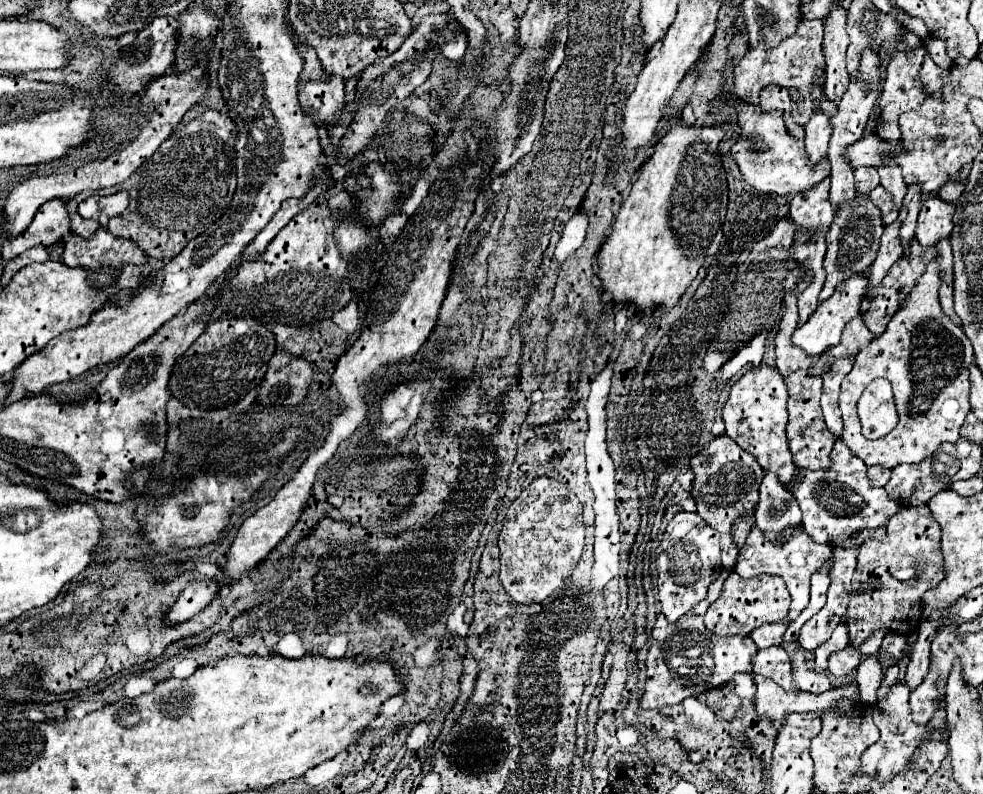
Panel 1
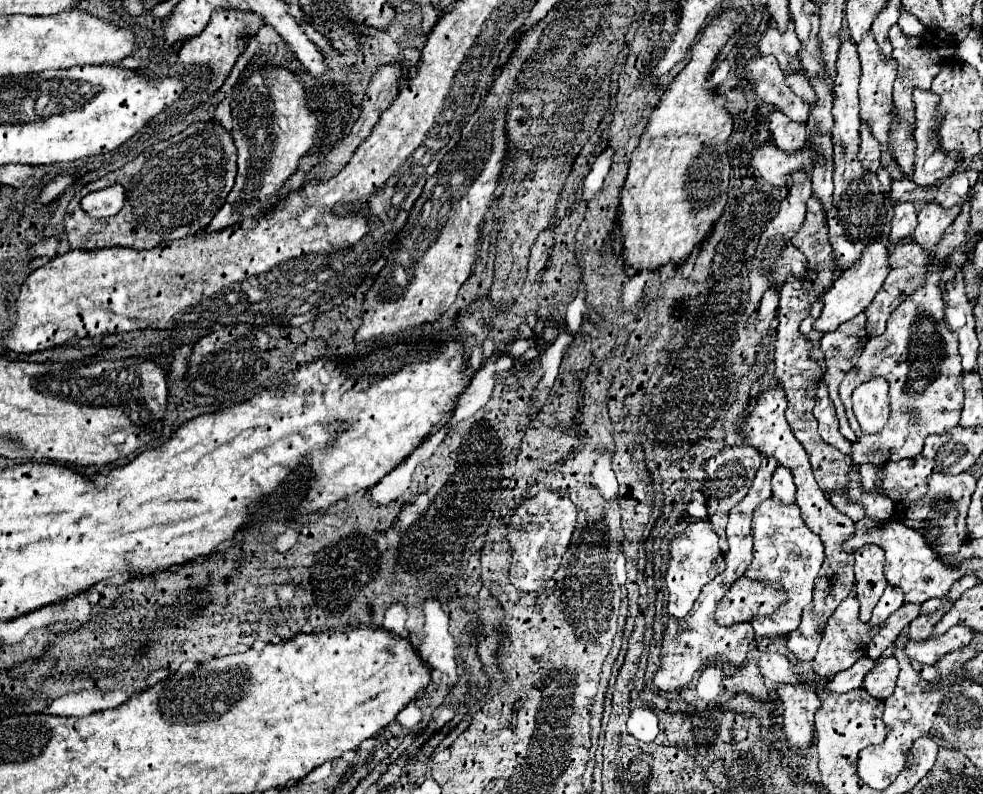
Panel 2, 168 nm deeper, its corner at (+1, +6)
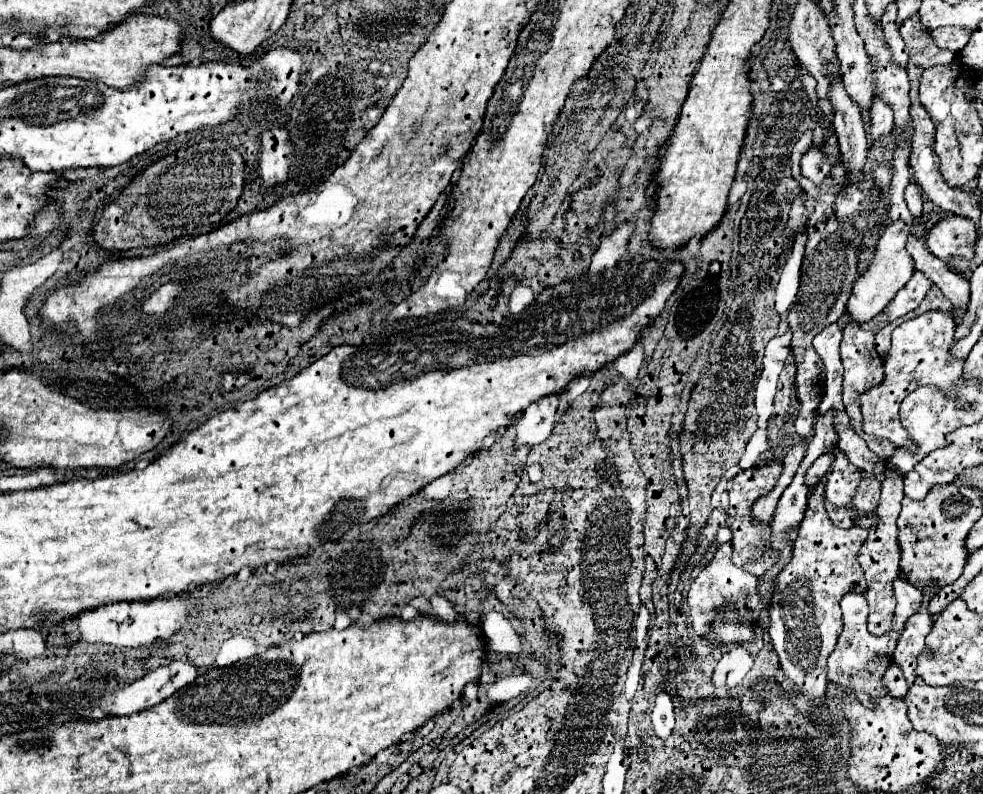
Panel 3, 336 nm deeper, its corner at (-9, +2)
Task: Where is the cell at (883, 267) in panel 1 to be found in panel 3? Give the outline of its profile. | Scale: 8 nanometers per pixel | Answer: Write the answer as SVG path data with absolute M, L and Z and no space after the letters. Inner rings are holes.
M916 183L908 185L908 191L904 193L906 205L914 217L922 217L922 191L916 189Z

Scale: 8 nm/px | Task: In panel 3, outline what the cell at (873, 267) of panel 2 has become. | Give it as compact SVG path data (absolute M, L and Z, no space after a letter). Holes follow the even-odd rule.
M916 219L912 227L908 227L906 223L890 223L886 227L886 231L882 233L882 237L880 237L880 241L876 245L876 255L874 255L872 263L854 281L852 295L850 295L848 305L846 305L846 313L848 313L850 321L854 321L854 323L866 323L876 313L880 313L894 299L894 295L908 283L908 279L914 273L912 257L906 253L906 237L910 235L910 231L916 233L916 235L924 235L926 233L924 221Z

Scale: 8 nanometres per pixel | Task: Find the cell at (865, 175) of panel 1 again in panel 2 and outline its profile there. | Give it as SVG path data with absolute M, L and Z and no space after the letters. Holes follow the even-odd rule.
M866 123L860 125L860 139L862 139L862 143L860 143L858 157L868 171L876 173L880 167L880 143L878 143L878 139L874 139L870 135L870 127L866 127Z

